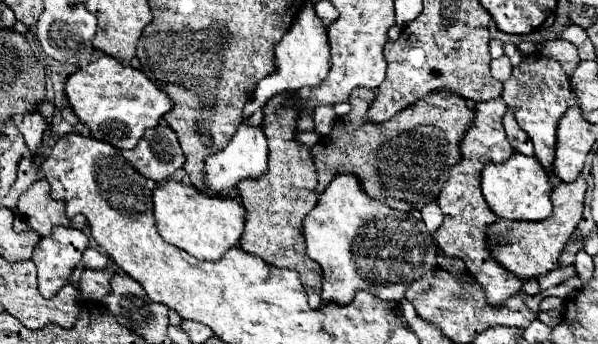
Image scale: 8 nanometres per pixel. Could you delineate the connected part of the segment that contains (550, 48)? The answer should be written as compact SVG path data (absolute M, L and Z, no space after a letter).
M556 39L556 41L546 41L540 53L542 53L544 57L556 59L556 61L564 67L564 71L568 73L568 77L572 75L572 71L574 71L576 65L580 63L578 53L576 53L576 47L574 47L572 43L568 43L568 41L560 41L560 39Z

